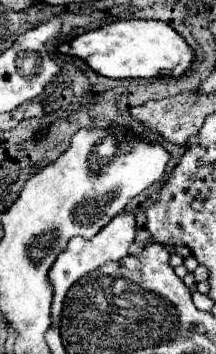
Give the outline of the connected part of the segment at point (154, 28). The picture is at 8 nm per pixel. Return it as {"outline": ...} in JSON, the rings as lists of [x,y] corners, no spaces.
{"outline":[[[120,20],[98,30],[76,36],[62,46],[62,52],[84,60],[96,74],[106,78],[156,78],[180,76],[194,58],[192,48],[168,24],[160,20]]]}

